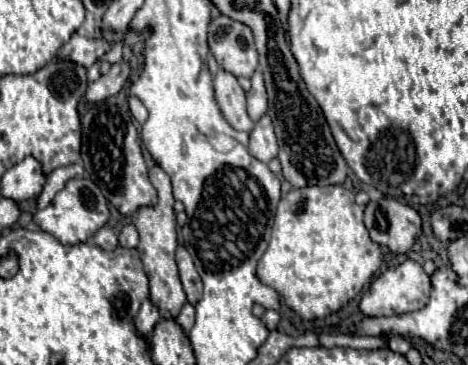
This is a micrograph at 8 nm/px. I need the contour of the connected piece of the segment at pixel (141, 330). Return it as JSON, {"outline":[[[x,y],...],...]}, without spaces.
{"outline":[[[145,299],[143,305],[141,305],[141,309],[139,309],[139,313],[137,313],[137,317],[135,317],[137,333],[143,335],[143,337],[149,337],[159,321],[161,321],[161,315],[159,315],[157,307],[149,299]]]}

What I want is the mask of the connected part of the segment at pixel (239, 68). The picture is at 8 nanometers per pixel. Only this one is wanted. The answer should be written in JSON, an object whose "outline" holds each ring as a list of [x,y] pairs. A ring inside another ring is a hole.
{"outline":[[[219,15],[209,25],[209,49],[217,63],[235,77],[251,77],[257,67],[257,49],[247,25]]]}

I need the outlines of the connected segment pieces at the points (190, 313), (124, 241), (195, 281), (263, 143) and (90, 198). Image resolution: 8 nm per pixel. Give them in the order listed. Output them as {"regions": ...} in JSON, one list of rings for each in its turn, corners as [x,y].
{"regions":[[[[185,303],[179,317],[177,317],[177,323],[183,329],[183,333],[189,333],[189,329],[193,327],[193,321],[195,321],[195,309],[189,303]]],[[[131,223],[125,225],[121,229],[121,233],[119,233],[119,245],[121,247],[127,247],[127,249],[135,249],[137,243],[139,243],[139,235],[137,235],[135,225],[131,225]]],[[[183,245],[177,247],[177,267],[179,267],[179,275],[181,275],[181,283],[183,283],[183,289],[185,289],[185,295],[187,295],[187,301],[191,305],[195,305],[199,299],[201,299],[201,277],[193,265],[193,259],[189,257],[187,249]]],[[[263,115],[249,133],[249,153],[263,163],[269,163],[273,157],[277,157],[277,139],[269,115]]],[[[85,177],[69,179],[65,187],[55,195],[55,199],[45,209],[39,209],[33,215],[33,221],[43,231],[57,237],[63,245],[75,245],[75,243],[87,241],[97,233],[97,229],[101,229],[107,223],[107,219],[109,219],[109,209],[107,209],[105,197],[101,195],[99,187]]]]}

